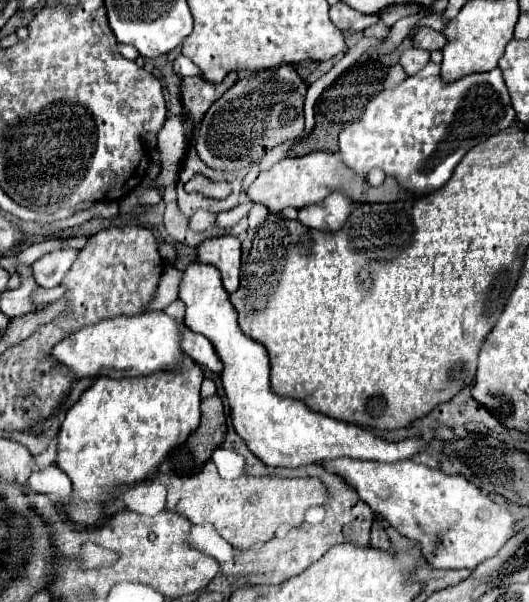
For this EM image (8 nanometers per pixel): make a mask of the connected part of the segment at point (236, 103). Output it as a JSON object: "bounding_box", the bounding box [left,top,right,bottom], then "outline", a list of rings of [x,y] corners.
{"bounding_box":[196,66,306,170],"outline":[[[278,66],[238,80],[204,114],[196,132],[198,156],[216,170],[238,170],[260,160],[274,146],[304,132],[306,84],[292,66]]]}

